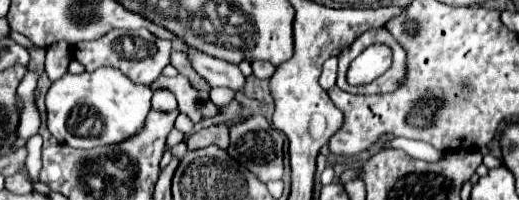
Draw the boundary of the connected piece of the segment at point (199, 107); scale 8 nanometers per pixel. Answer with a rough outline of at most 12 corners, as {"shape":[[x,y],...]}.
{"shape":[[181,75],[159,77],[153,85],[169,89],[179,111],[193,123],[219,109],[207,93],[197,93]]}

